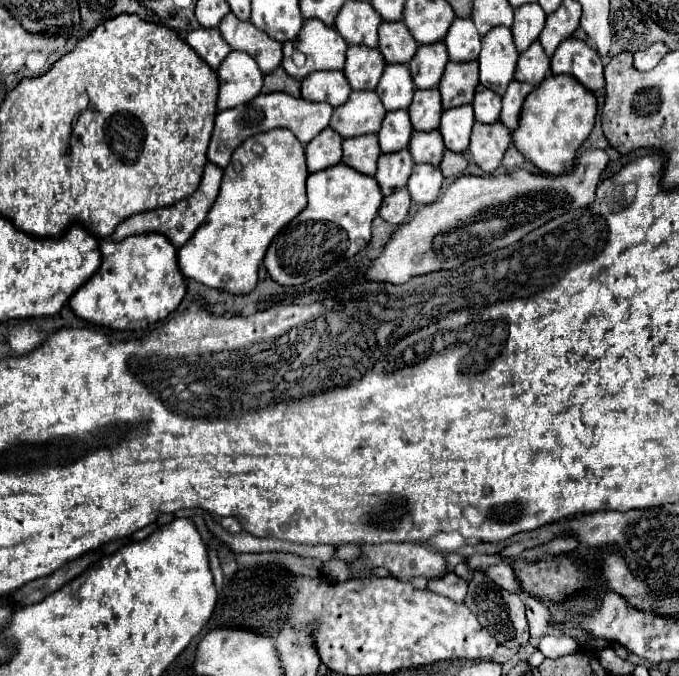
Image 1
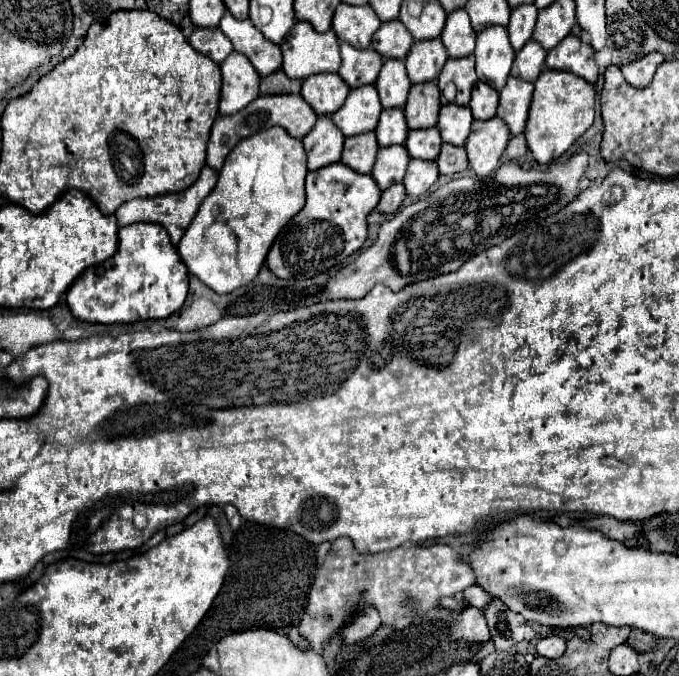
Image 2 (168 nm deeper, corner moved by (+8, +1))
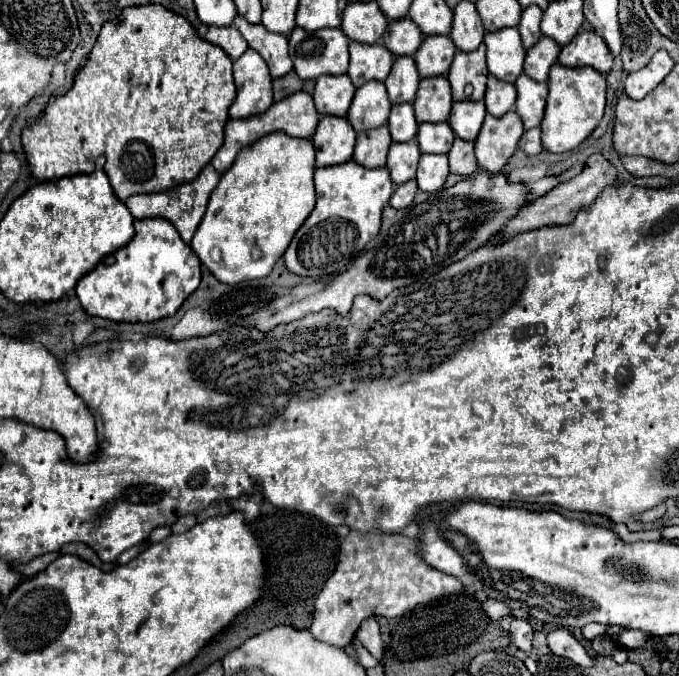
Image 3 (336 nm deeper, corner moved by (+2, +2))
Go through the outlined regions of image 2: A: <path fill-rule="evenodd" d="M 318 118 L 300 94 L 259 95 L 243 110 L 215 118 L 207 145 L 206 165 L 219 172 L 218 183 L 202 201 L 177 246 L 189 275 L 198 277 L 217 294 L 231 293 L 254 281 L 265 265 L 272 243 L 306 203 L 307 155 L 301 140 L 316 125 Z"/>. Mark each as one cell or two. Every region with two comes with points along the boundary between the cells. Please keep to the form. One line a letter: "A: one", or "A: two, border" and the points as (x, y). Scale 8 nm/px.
A: two, border (300, 141), (281, 126), (270, 125), (244, 137), (229, 152), (219, 171)

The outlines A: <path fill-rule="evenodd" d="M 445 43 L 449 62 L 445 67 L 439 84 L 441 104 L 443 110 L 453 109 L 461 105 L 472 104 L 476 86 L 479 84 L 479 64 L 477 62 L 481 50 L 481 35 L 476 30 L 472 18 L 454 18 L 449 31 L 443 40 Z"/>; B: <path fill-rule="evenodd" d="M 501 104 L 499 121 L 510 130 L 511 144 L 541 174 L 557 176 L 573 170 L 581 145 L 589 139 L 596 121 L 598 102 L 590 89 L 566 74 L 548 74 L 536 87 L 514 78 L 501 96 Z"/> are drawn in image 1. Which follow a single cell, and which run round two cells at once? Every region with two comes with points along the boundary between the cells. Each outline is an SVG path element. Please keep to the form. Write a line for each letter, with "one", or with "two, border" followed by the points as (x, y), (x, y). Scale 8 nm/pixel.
A: two, border (476, 60), (464, 62), (449, 61)
B: two, border (533, 87), (524, 99), (516, 128), (511, 132)

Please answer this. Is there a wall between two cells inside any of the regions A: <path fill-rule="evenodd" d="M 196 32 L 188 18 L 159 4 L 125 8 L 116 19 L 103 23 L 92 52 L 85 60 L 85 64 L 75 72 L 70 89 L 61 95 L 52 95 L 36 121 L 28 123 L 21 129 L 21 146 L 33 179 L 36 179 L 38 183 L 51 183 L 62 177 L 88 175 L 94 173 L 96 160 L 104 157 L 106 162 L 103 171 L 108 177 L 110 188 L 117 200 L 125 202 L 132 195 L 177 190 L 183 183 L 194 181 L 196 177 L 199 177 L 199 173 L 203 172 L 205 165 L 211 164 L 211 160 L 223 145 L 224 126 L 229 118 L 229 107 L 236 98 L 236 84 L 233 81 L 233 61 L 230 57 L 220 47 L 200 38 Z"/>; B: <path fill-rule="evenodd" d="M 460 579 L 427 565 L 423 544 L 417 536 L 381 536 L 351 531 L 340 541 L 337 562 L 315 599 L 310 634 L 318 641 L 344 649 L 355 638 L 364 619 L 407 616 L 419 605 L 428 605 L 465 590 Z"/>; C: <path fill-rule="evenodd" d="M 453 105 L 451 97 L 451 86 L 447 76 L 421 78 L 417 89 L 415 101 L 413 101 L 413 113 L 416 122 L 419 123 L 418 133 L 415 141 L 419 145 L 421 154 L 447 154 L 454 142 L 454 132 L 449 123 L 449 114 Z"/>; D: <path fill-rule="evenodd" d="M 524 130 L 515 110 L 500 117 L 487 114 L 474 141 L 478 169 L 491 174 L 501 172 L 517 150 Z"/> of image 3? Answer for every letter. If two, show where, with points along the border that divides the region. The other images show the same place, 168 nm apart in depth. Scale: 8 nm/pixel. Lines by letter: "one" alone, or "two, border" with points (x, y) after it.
A: one
B: one
C: two, border (446, 122), (432, 123), (419, 124)
D: one

